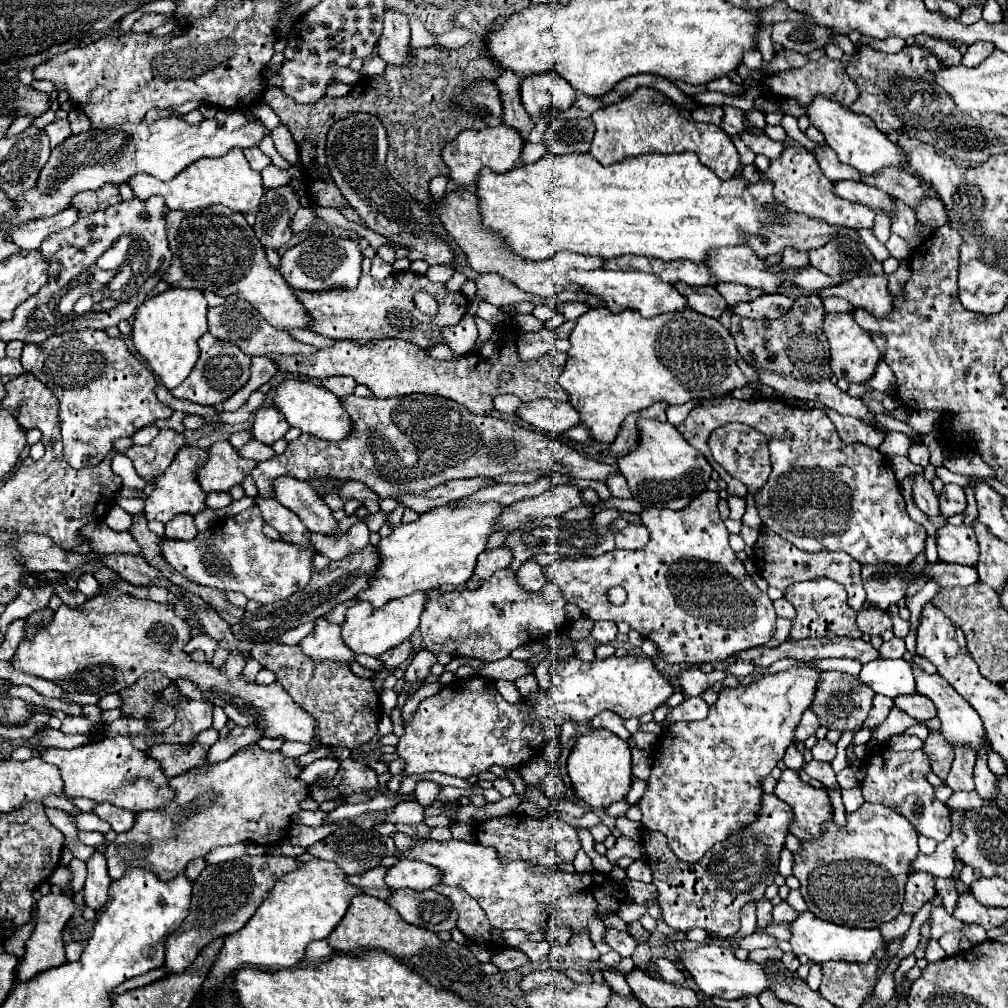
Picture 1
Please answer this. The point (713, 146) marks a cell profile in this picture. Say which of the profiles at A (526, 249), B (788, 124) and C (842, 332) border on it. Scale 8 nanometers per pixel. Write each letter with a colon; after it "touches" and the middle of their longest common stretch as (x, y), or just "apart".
A: touches (663, 153)
B: apart
C: apart

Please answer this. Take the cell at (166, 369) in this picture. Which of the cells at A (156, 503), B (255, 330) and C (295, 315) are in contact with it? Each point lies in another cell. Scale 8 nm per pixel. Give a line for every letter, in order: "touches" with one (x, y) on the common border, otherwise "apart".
A: apart
B: touches (207, 320)
C: touches (187, 288)

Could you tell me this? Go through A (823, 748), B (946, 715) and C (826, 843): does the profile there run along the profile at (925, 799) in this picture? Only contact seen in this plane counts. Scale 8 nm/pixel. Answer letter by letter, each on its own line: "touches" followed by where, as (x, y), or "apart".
A: apart
B: apart
C: touches (897, 812)

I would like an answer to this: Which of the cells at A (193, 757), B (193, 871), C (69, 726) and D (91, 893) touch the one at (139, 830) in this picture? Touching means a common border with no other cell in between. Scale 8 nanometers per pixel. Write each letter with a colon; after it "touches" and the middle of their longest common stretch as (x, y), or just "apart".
A: touches (186, 770)
B: touches (191, 861)
C: apart
D: touches (106, 864)

